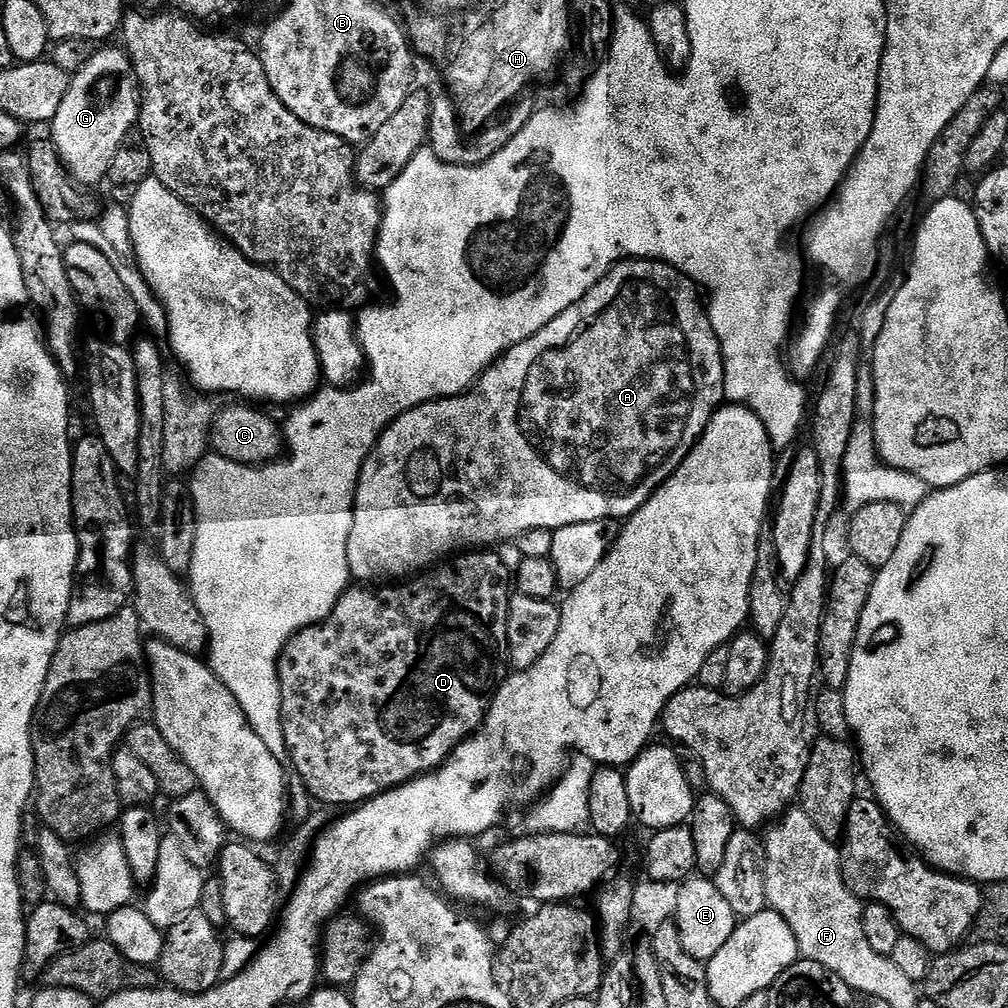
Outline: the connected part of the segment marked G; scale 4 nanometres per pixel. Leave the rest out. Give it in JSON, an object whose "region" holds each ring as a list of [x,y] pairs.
{"region":[[[112,46],[93,51],[90,61],[86,62],[82,70],[71,75],[66,97],[58,108],[58,114],[50,122],[50,139],[58,150],[59,157],[76,183],[86,188],[94,187],[92,185],[107,177],[117,150],[129,137],[131,128],[133,131],[134,125],[139,121],[139,84],[132,62],[121,47],[108,47]]]}

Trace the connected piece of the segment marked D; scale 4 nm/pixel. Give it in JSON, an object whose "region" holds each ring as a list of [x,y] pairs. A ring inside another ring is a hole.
{"region":[[[468,550],[463,554],[457,555],[451,562],[441,563],[439,566],[433,567],[431,570],[409,579],[407,582],[396,582],[391,586],[380,586],[377,587],[380,588],[377,592],[371,592],[368,588],[371,587],[349,586],[338,598],[338,602],[334,606],[334,610],[331,614],[326,617],[321,624],[312,624],[309,628],[303,628],[301,632],[289,638],[286,642],[286,646],[282,650],[282,654],[276,660],[276,665],[278,666],[278,686],[280,687],[280,697],[282,698],[280,725],[284,731],[284,741],[288,747],[288,756],[290,757],[290,761],[292,760],[293,766],[296,767],[297,774],[301,776],[297,777],[302,781],[304,787],[307,788],[309,797],[311,797],[313,801],[321,800],[324,804],[348,804],[344,806],[359,806],[366,800],[372,800],[375,796],[381,796],[383,792],[389,792],[391,788],[396,788],[399,784],[404,784],[408,780],[414,780],[416,777],[424,775],[425,772],[431,772],[432,769],[440,767],[440,765],[447,760],[452,751],[454,751],[463,740],[467,740],[469,735],[475,733],[476,729],[483,724],[484,716],[488,712],[488,707],[492,704],[493,696],[495,696],[501,684],[503,684],[506,679],[504,664],[506,668],[506,657],[508,655],[508,635],[506,634],[506,626],[508,625],[508,601],[510,599],[510,570],[502,562],[499,551]]]}

